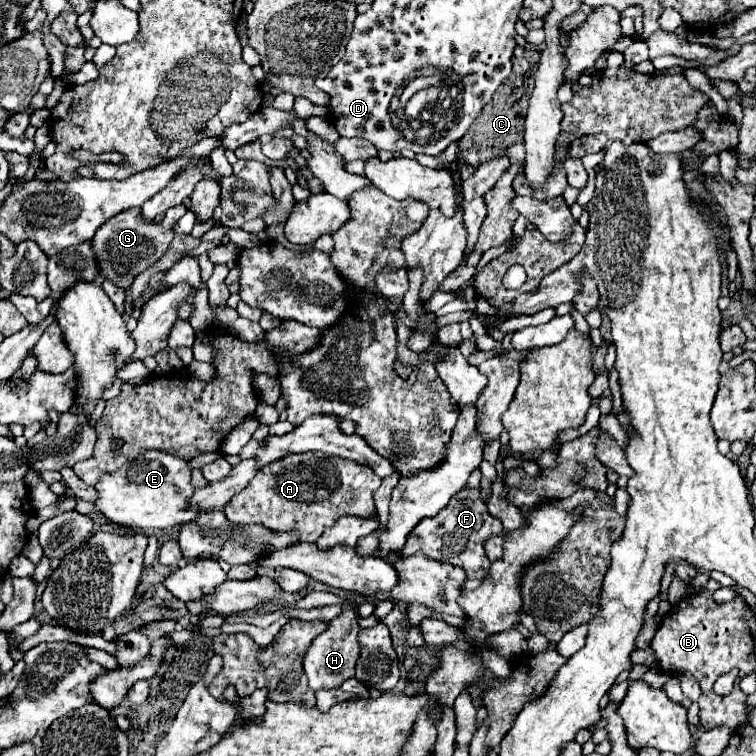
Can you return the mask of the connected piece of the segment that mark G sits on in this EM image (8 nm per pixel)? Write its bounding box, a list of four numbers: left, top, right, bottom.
[94,205,186,289]

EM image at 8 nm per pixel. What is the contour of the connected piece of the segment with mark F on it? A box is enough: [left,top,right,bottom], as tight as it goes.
[402,487,502,579]

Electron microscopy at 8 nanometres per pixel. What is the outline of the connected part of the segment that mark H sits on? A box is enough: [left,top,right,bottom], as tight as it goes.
[304,601,360,691]

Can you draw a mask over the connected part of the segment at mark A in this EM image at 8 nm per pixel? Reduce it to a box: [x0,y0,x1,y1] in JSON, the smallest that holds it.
[224,451,382,543]

